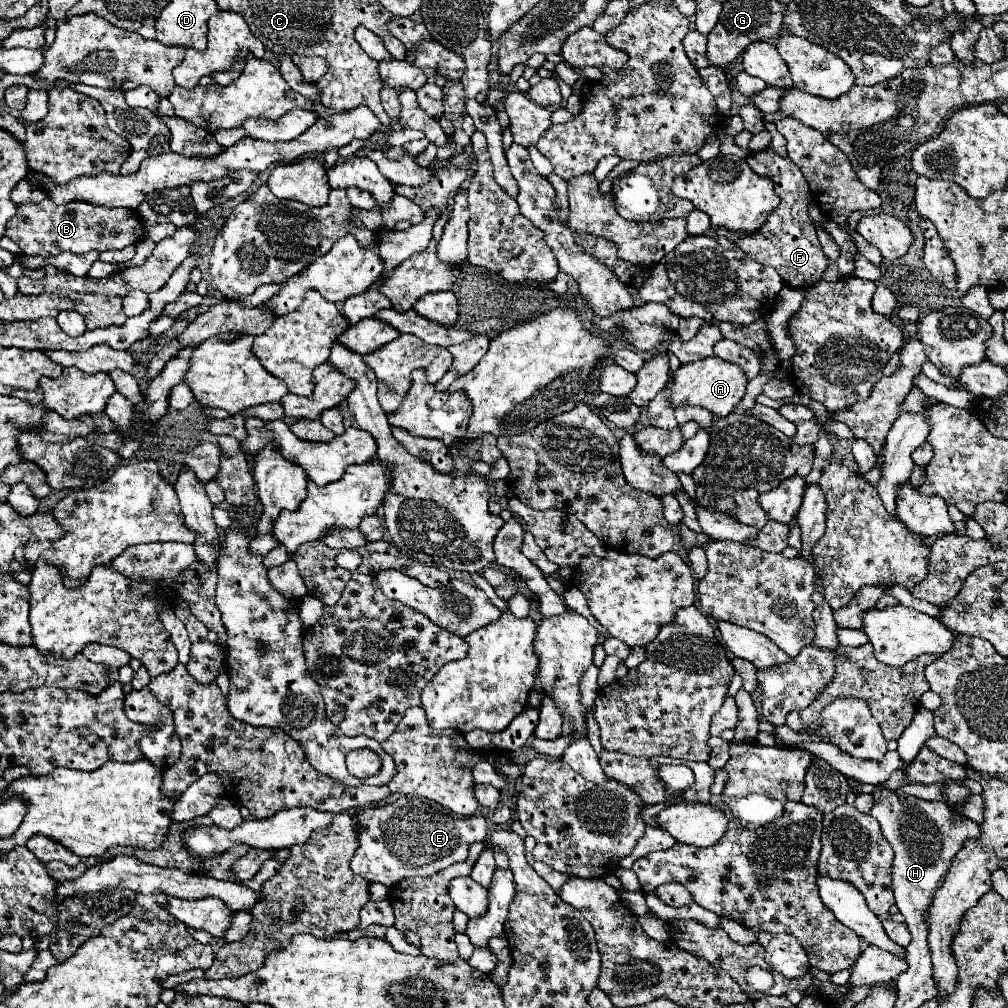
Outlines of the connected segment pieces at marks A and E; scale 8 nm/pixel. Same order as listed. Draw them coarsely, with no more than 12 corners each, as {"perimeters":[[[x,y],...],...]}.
{"perimeters":[[[717,356],[673,374],[673,406],[727,416],[743,400],[741,366]],[[401,796],[357,814],[351,870],[395,886],[463,862],[487,840],[457,818]]]}

